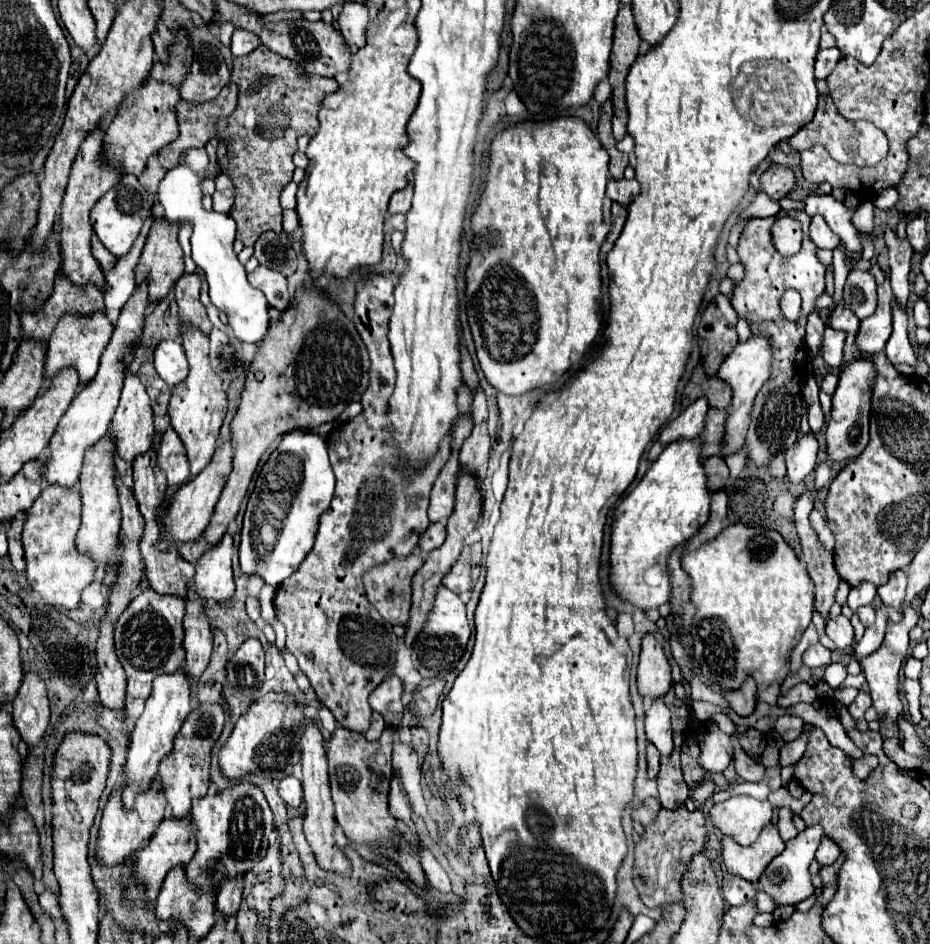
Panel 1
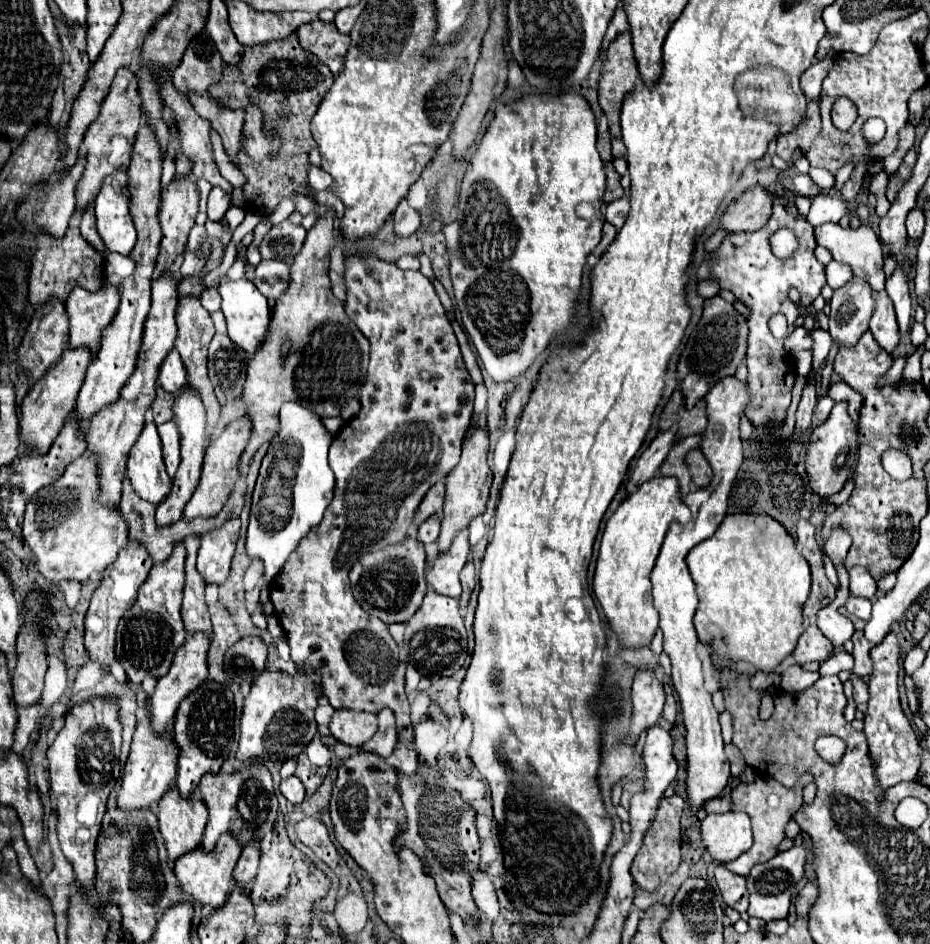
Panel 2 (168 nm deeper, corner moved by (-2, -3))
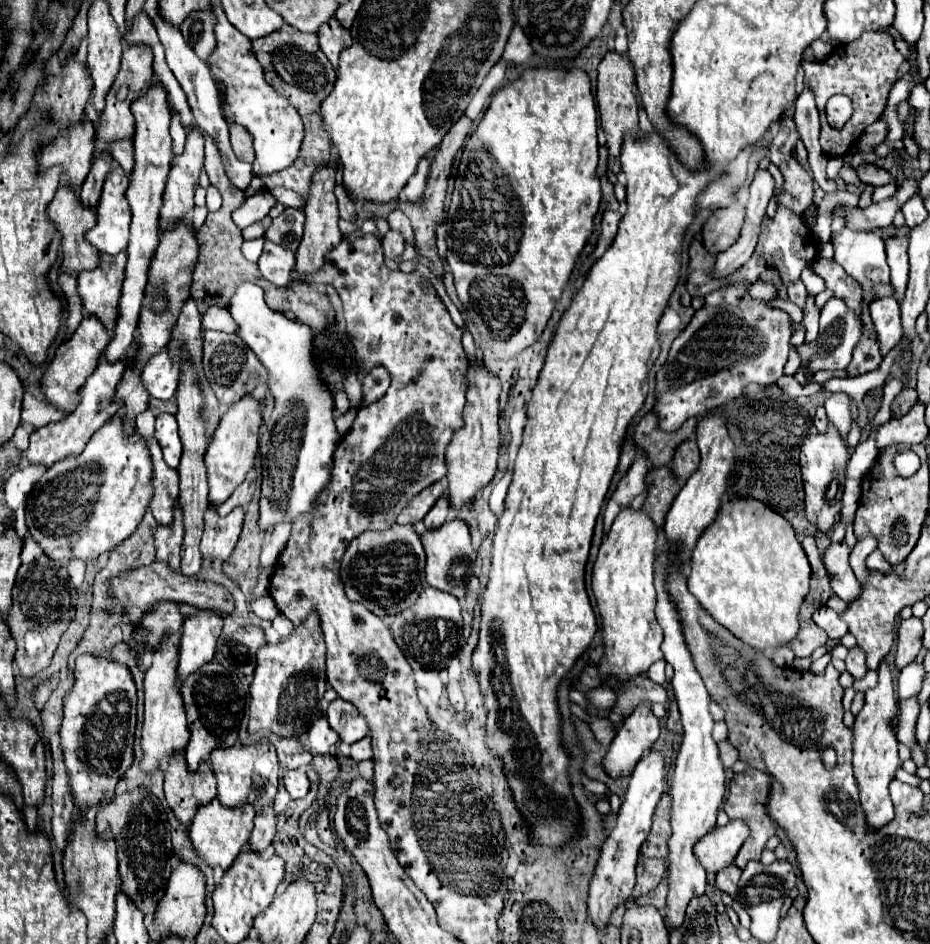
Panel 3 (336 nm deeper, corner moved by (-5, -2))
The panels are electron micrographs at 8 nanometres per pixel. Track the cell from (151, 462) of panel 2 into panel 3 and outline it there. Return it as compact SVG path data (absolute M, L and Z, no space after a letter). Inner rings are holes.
M146 437L150 459L152 459L152 479L150 487L154 491L150 499L150 511L156 517L158 523L170 523L172 521L172 505L180 493L180 477L176 469L170 469L160 451L160 443L154 437Z

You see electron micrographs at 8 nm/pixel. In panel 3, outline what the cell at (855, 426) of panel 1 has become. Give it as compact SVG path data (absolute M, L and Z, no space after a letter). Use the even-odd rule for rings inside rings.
M828 425L826 433L822 435L818 433L808 435L802 445L800 467L802 467L802 481L806 491L806 517L820 531L828 531L836 523L836 517L842 509L848 459L850 459L850 449L846 445L846 437L842 437L832 425Z

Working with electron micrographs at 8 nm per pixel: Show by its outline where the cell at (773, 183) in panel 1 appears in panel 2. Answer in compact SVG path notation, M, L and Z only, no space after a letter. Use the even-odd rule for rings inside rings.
M757 186L757 188L745 190L733 202L733 206L729 204L729 208L725 210L721 218L721 228L727 230L729 234L753 232L765 224L765 220L769 218L769 208L771 204L769 204L767 188Z

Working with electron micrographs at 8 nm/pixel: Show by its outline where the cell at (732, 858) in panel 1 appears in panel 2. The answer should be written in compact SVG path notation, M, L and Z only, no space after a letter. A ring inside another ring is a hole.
M803 774L797 784L793 788L783 786L781 782L769 778L769 776L757 776L751 784L743 784L739 782L733 790L731 790L731 810L741 810L745 814L749 814L751 818L751 830L753 830L753 846L743 852L737 860L731 860L729 864L725 864L725 868L729 868L735 874L747 876L749 868L757 862L765 862L769 858L773 858L777 854L777 844L781 844L781 840L785 838L785 824L791 820L793 812L797 812L803 804L803 788L807 784L813 782L811 774Z

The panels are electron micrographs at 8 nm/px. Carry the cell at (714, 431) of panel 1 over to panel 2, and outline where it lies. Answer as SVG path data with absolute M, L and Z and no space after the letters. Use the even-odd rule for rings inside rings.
M689 436L689 438L685 438L685 440L679 440L673 448L671 448L671 452L667 454L667 458L665 458L665 462L661 464L661 468L659 468L659 474L661 476L675 476L677 480L679 480L679 492L681 494L689 494L695 486L691 484L691 474L689 474L689 468L685 466L685 454L691 450L691 448L695 448L695 446L699 446L699 436Z

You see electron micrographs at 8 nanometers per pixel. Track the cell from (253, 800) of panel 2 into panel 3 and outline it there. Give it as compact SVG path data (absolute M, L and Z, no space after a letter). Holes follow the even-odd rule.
M260 741L250 747L216 749L210 753L210 765L218 781L218 799L220 803L224 803L224 807L242 807L250 803L256 813L260 813L264 807L274 805L280 767L276 759L276 749L268 741Z

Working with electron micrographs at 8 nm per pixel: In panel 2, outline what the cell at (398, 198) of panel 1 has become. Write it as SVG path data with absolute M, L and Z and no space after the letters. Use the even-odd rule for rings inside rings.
M405 200L399 202L397 210L395 210L395 220L393 220L393 230L397 238L409 238L411 234L415 234L421 226L421 218L419 212L413 210Z

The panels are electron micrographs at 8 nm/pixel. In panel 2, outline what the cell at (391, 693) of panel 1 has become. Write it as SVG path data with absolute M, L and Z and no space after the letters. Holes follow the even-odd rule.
M383 708L379 714L379 728L373 738L369 738L365 744L359 746L363 752L371 752L383 758L389 758L397 744L397 732L395 732L395 716L389 712L389 708Z

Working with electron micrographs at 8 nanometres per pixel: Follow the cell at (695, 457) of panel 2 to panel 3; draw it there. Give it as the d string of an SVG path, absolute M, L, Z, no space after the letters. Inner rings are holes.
M690 439L690 441L684 441L676 453L674 453L674 459L670 461L670 469L674 475L678 475L680 479L688 479L700 465L700 453L698 453L698 447L696 447L696 441Z

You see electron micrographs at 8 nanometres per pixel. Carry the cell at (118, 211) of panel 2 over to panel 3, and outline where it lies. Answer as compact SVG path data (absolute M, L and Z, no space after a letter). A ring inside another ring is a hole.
M114 163L98 201L96 227L86 233L88 243L108 255L118 255L128 247L130 207L124 197L126 187L128 177L124 177L124 169Z

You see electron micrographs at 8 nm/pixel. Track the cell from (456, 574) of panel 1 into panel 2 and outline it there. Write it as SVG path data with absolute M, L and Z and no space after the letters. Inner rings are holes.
M459 530L445 552L439 552L427 570L427 582L435 588L435 592L459 598L461 596L461 582L459 572L463 570L469 558L469 538L467 530Z

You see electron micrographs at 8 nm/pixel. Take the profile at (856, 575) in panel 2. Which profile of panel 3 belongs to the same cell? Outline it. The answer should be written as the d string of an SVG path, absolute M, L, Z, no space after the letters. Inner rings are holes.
M862 539L856 543L856 547L852 549L852 555L850 555L850 567L858 579L860 585L864 585L868 579L868 573L866 573L866 557L876 549L876 539Z

